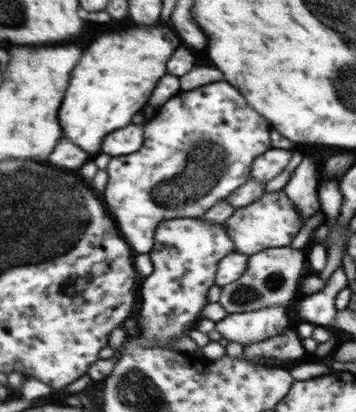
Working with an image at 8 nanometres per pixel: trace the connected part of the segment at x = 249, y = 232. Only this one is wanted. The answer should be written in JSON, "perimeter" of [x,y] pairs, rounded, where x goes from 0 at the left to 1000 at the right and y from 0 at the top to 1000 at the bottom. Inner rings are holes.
{"perimeter":[[[801,459],[747,468],[716,493],[666,510],[635,546],[643,570],[666,590],[666,612],[699,621],[722,619],[747,604],[823,595],[848,551],[834,498]]]}

